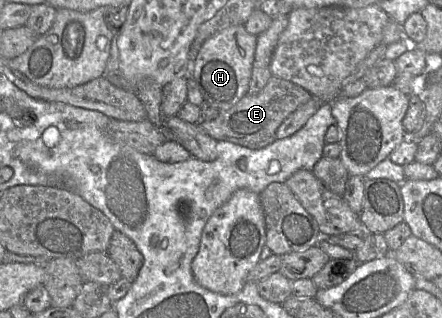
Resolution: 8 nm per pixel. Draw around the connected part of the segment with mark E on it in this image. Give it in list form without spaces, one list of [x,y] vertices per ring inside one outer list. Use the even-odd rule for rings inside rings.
[[[272,75],[258,93],[247,93],[230,109],[220,111],[215,119],[200,121],[198,125],[205,134],[217,141],[261,149],[276,140],[276,131],[287,116],[311,98],[312,95],[301,86]]]

